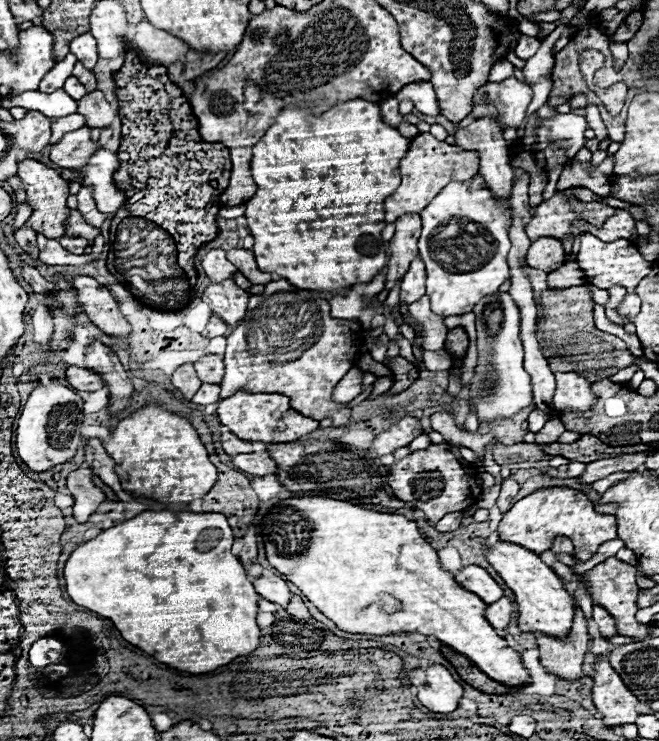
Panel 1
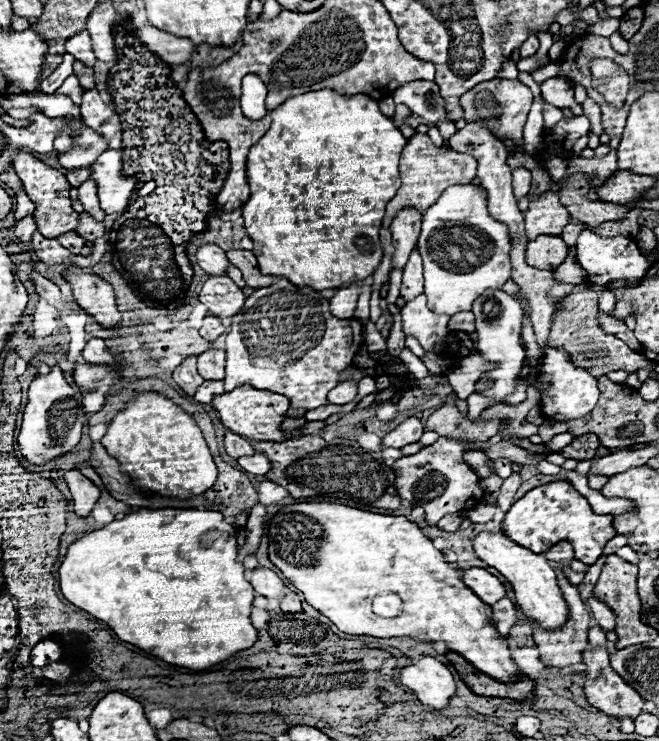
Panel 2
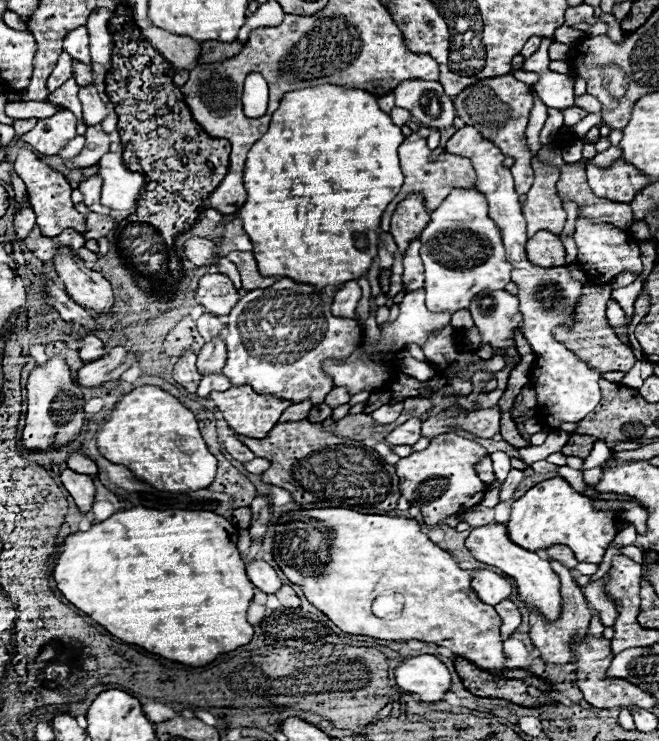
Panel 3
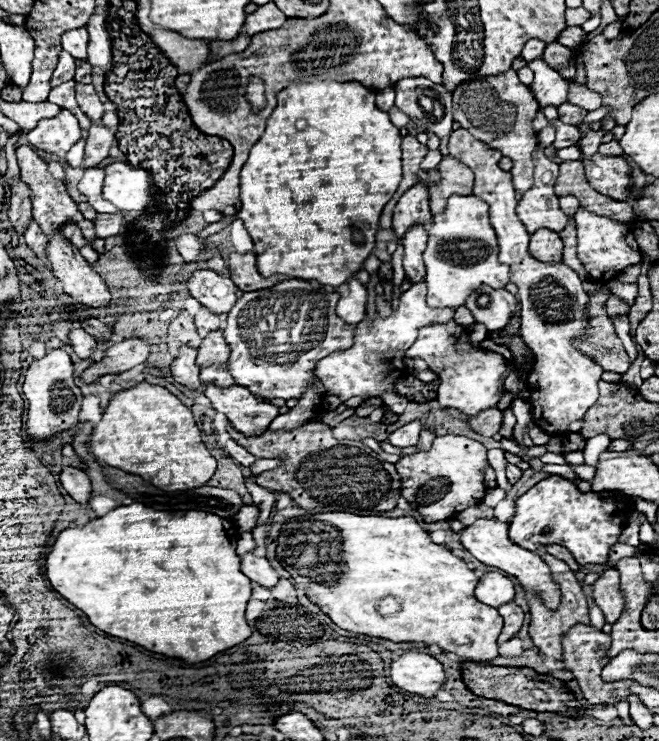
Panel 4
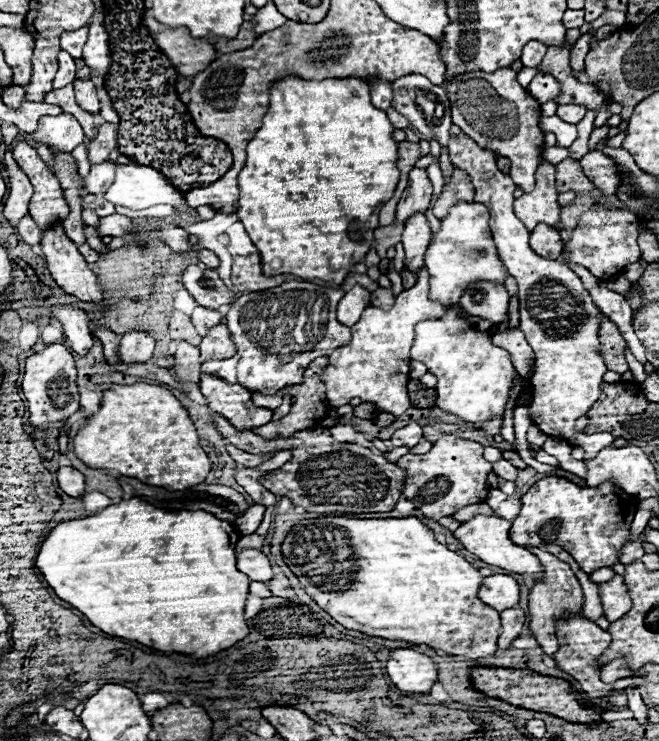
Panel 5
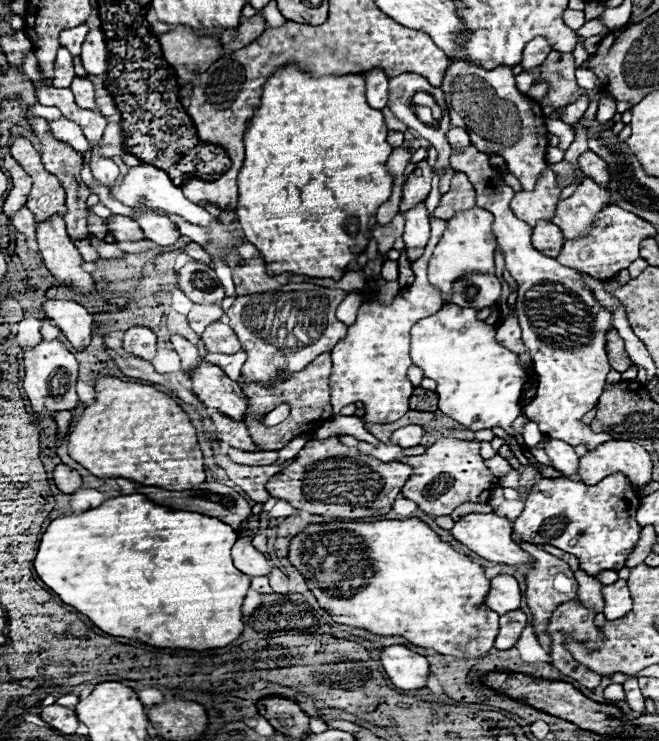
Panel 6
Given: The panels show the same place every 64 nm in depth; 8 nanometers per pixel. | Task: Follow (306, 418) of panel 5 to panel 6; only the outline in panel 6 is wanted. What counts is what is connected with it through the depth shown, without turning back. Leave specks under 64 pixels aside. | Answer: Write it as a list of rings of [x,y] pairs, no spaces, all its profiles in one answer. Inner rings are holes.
[[[320,354],[318,358],[314,358],[314,362],[310,362],[302,372],[292,374],[290,378],[286,378],[284,382],[276,384],[276,386],[260,386],[260,384],[250,384],[244,380],[238,380],[238,384],[242,386],[242,390],[248,396],[248,416],[246,416],[246,426],[250,430],[252,440],[262,446],[262,450],[280,450],[282,446],[286,446],[294,436],[300,434],[312,434],[316,432],[328,418],[332,418],[332,406],[330,406],[330,386],[328,386],[328,376],[332,370],[332,362],[330,362],[330,354]],[[288,402],[290,404],[290,416],[276,426],[264,426],[256,420],[256,416],[260,414],[268,414],[270,410],[274,410],[278,404]]]

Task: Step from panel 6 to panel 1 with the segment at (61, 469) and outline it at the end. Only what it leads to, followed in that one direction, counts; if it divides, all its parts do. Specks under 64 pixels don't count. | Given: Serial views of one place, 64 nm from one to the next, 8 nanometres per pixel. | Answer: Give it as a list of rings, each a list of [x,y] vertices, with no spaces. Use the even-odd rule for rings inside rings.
[[[82,466],[74,472],[70,472],[66,486],[68,486],[70,494],[74,496],[72,516],[80,524],[88,522],[88,518],[96,512],[96,508],[106,500],[104,490],[94,484],[94,472],[88,466]]]

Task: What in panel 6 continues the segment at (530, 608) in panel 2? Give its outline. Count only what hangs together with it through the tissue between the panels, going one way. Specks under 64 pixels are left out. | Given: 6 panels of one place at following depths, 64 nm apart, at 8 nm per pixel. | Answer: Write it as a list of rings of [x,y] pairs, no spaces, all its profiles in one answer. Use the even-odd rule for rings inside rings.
[[[466,514],[456,522],[456,526],[450,530],[450,534],[468,546],[472,552],[476,552],[480,558],[494,562],[494,564],[506,564],[506,566],[532,566],[532,556],[526,554],[510,536],[512,536],[512,522],[498,514]]]

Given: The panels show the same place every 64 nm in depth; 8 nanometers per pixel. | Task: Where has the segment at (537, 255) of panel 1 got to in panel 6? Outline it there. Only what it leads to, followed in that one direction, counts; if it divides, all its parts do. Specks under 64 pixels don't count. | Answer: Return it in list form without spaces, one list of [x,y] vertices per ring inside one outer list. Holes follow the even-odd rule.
[[[540,220],[540,222],[534,226],[532,246],[534,246],[536,250],[540,250],[542,254],[546,254],[546,256],[550,256],[550,258],[556,258],[558,252],[562,250],[562,244],[564,244],[564,236],[562,236],[560,228],[554,226],[552,222]]]

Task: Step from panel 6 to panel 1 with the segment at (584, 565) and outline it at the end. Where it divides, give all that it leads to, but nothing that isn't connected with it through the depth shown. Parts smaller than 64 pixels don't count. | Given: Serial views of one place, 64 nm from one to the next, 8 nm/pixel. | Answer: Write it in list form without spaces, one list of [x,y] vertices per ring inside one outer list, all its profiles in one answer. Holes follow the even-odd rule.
[[[546,488],[518,500],[500,520],[498,534],[500,540],[522,544],[522,548],[530,548],[530,552],[538,554],[546,552],[556,536],[568,536],[574,542],[576,556],[580,560],[588,560],[600,544],[618,536],[616,516],[596,512],[586,494],[570,488]]]

